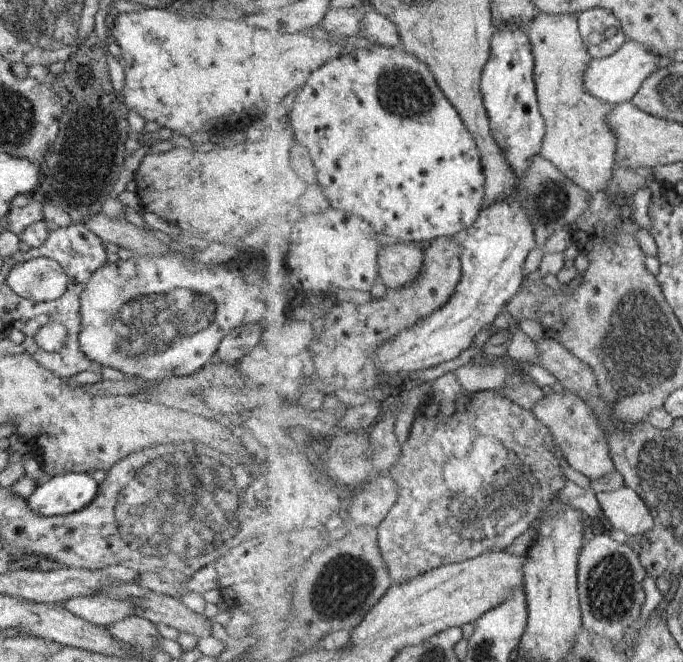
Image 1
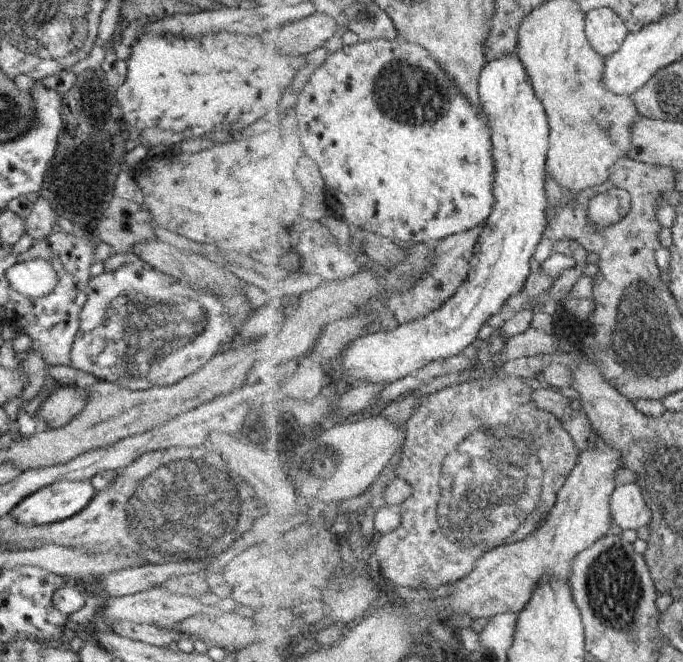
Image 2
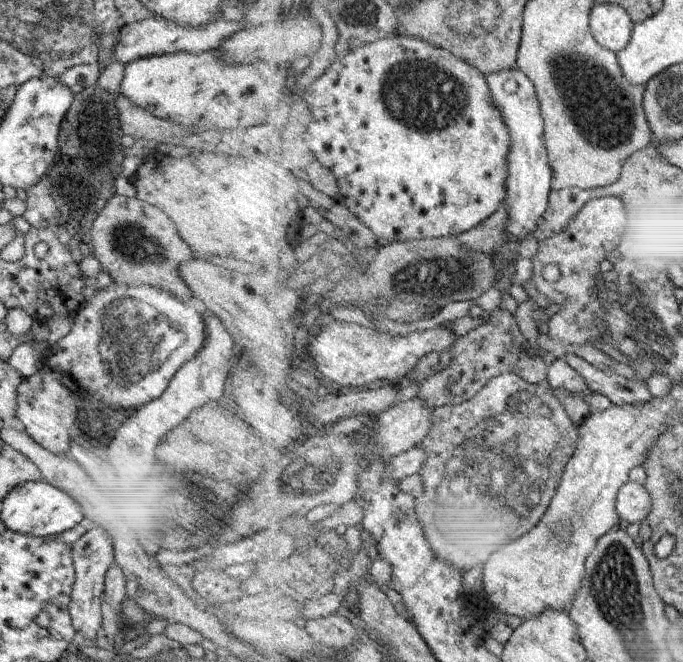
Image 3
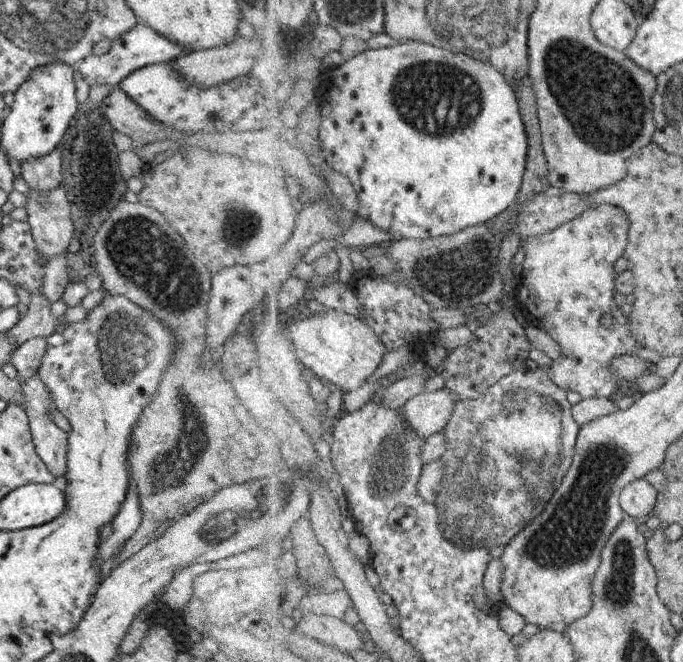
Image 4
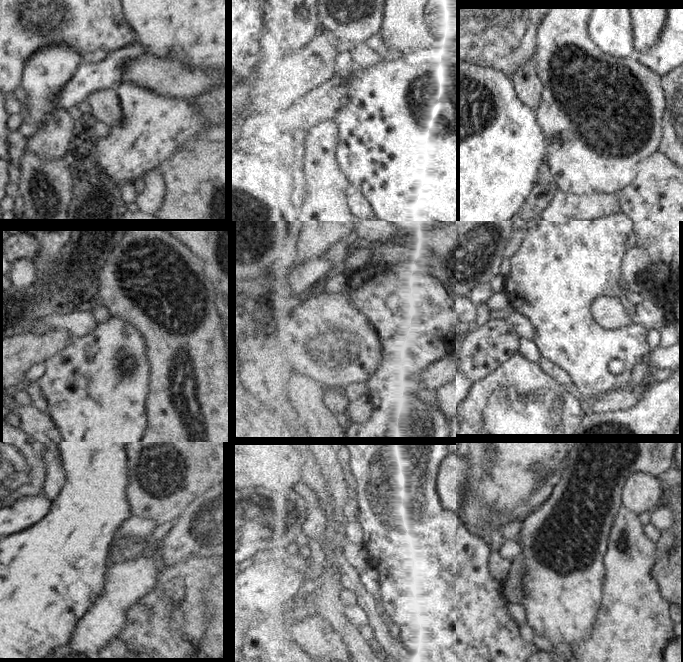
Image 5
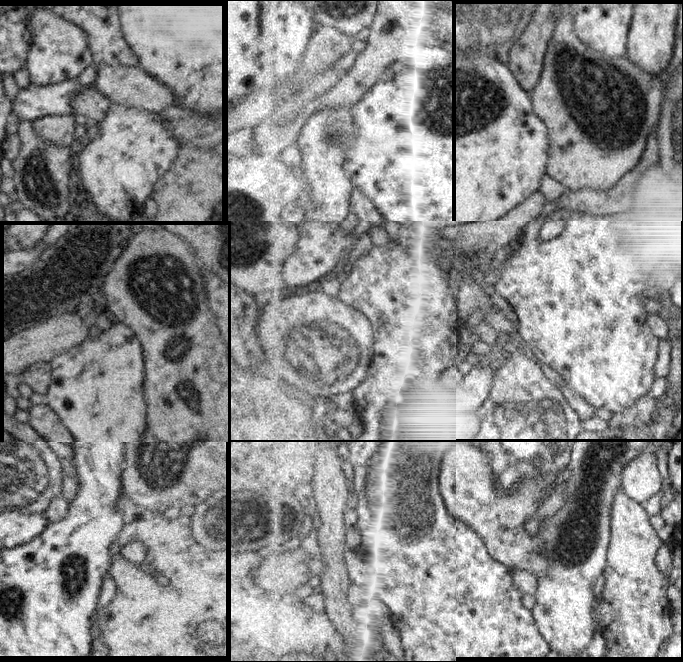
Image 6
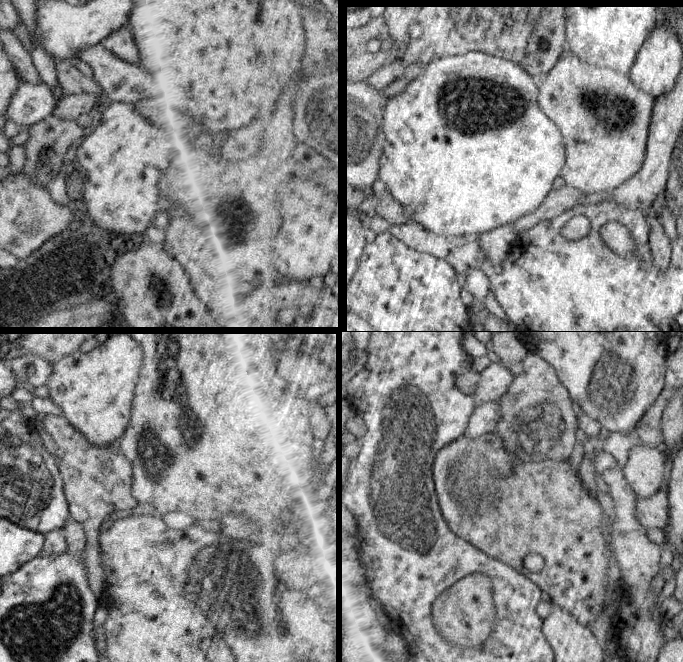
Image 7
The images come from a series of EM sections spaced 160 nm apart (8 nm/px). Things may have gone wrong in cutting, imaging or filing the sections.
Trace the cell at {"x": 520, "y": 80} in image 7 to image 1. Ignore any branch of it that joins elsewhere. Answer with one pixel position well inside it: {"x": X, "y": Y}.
{"x": 388, "y": 145}

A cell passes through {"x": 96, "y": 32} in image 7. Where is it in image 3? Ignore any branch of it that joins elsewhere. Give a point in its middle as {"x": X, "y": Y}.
{"x": 21, "y": 147}

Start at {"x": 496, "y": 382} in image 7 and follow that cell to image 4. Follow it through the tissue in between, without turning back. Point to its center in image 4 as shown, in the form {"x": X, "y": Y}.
{"x": 428, "y": 414}

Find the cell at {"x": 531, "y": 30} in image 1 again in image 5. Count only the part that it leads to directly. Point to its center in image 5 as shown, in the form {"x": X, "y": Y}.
{"x": 602, "y": 115}

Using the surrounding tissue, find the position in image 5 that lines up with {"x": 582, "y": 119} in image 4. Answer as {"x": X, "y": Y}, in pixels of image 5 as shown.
{"x": 586, "y": 124}

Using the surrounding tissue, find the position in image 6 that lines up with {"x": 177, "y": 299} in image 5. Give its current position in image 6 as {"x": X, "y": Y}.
{"x": 177, "y": 294}

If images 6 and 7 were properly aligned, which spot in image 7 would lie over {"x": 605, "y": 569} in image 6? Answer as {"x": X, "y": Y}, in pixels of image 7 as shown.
{"x": 606, "y": 575}

